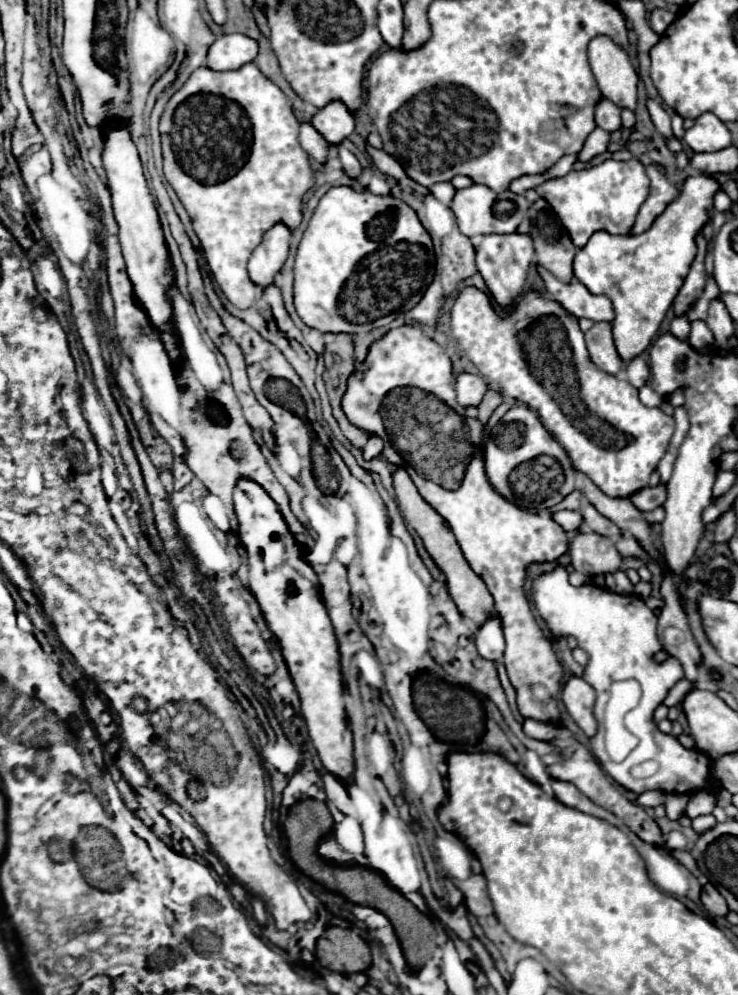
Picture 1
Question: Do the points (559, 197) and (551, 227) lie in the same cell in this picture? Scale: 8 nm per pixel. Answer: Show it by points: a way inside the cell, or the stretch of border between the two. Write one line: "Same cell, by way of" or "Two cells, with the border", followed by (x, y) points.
Two cells, with the border (540, 197), (547, 200), (552, 206), (562, 225), (568, 230), (573, 244), (578, 249)

